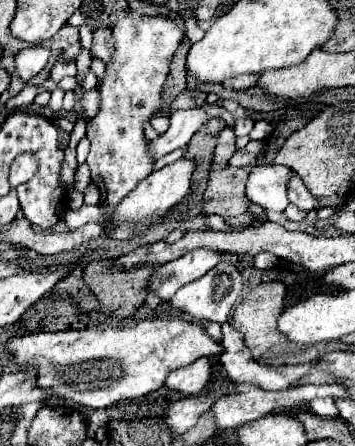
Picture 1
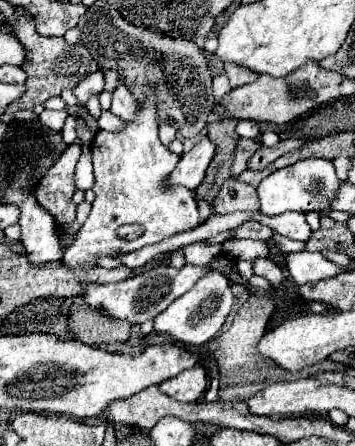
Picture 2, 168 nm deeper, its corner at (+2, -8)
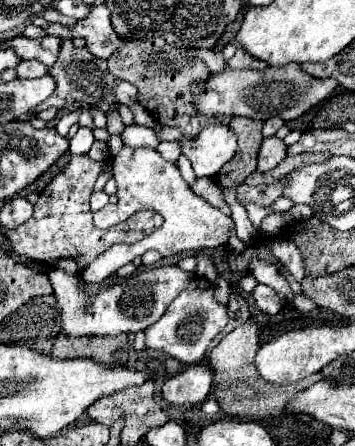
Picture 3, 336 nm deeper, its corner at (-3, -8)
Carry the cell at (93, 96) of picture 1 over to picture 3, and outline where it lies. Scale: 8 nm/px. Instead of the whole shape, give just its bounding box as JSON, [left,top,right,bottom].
[121,124,160,149]

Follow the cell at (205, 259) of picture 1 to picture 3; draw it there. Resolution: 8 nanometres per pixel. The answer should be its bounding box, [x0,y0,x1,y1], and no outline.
[49,266,193,338]

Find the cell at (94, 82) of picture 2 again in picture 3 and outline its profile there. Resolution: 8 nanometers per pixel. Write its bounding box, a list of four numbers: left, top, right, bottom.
[115,80,139,106]

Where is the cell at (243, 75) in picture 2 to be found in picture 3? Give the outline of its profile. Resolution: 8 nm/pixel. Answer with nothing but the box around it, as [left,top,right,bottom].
[227,46,267,70]

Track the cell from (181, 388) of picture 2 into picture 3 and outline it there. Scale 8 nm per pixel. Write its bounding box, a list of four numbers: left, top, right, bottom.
[161,364,213,406]

